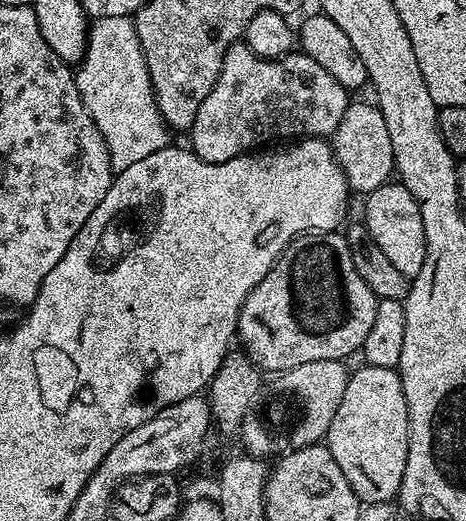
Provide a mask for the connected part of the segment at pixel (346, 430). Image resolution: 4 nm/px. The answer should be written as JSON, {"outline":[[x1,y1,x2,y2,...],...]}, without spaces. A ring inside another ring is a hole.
{"outline":[[367,364,350,373,347,377,345,394,341,406,329,422,325,446,333,454,333,462,341,466,341,474,353,486,364,505,394,501,399,495,401,478,405,478,405,458,409,458,409,410,405,402,405,390,401,386,398,371]]}

